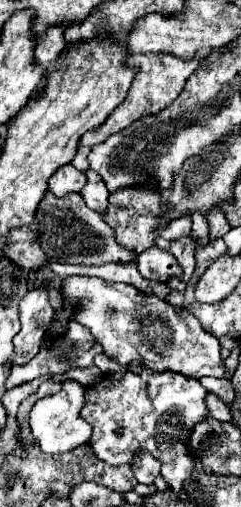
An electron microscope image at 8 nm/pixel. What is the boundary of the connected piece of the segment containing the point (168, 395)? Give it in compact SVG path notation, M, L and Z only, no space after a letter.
M127 369L123 373L103 375L97 385L87 389L85 407L81 409L81 417L93 427L89 447L95 457L109 465L131 465L139 453L147 451L161 463L161 477L169 487L181 491L195 467L195 461L187 451L187 441L193 427L209 415L205 397L207 389L197 379L171 371L143 371L137 375Z

